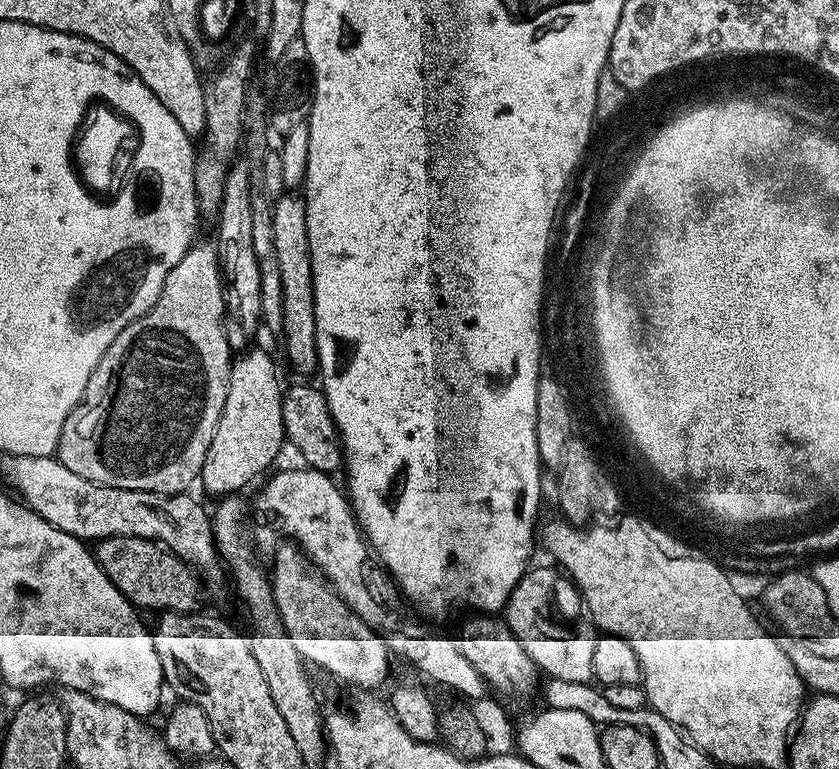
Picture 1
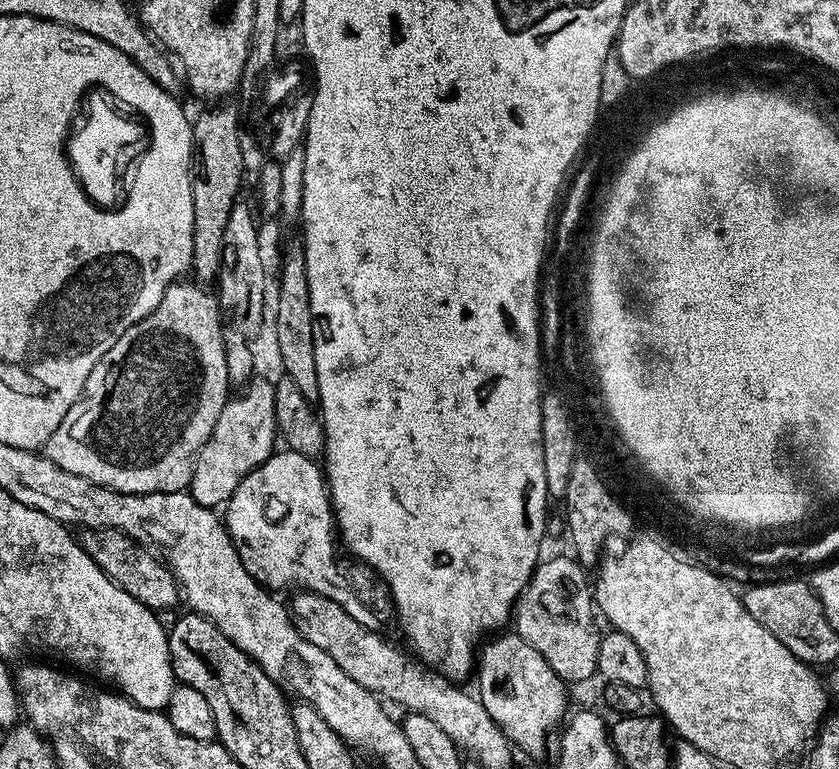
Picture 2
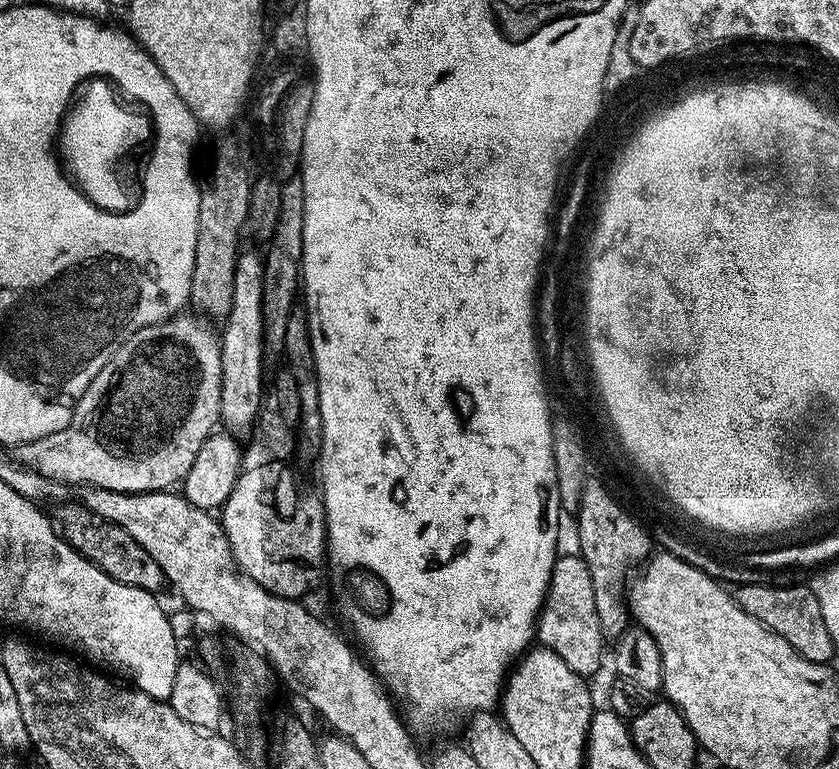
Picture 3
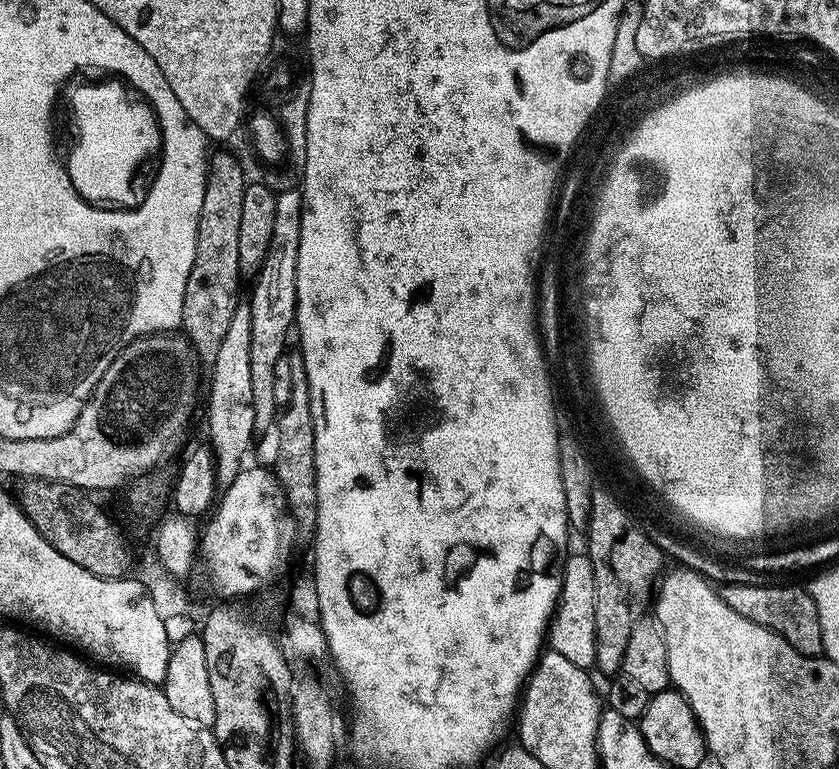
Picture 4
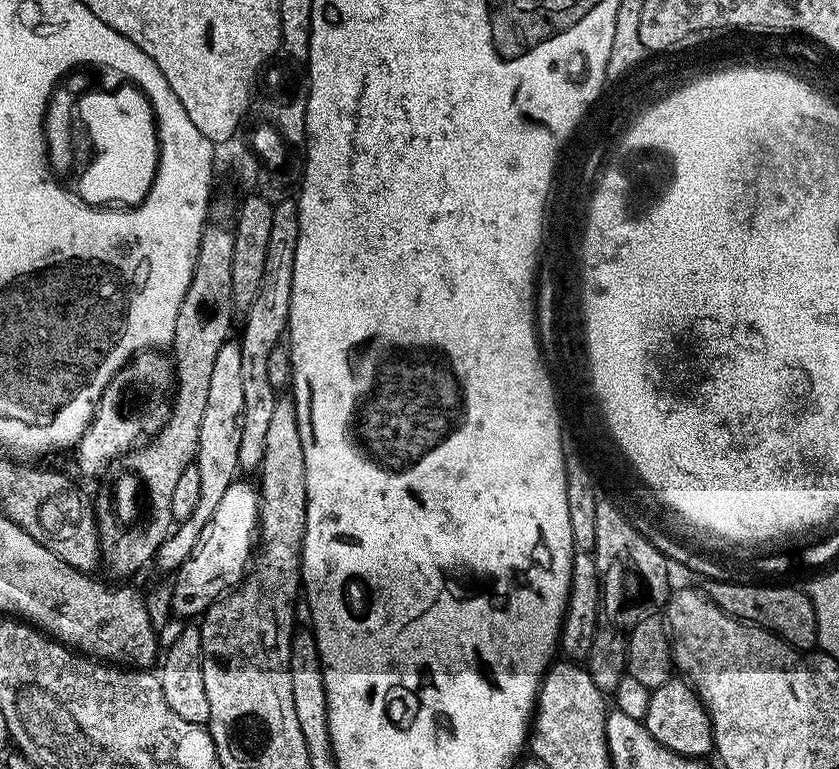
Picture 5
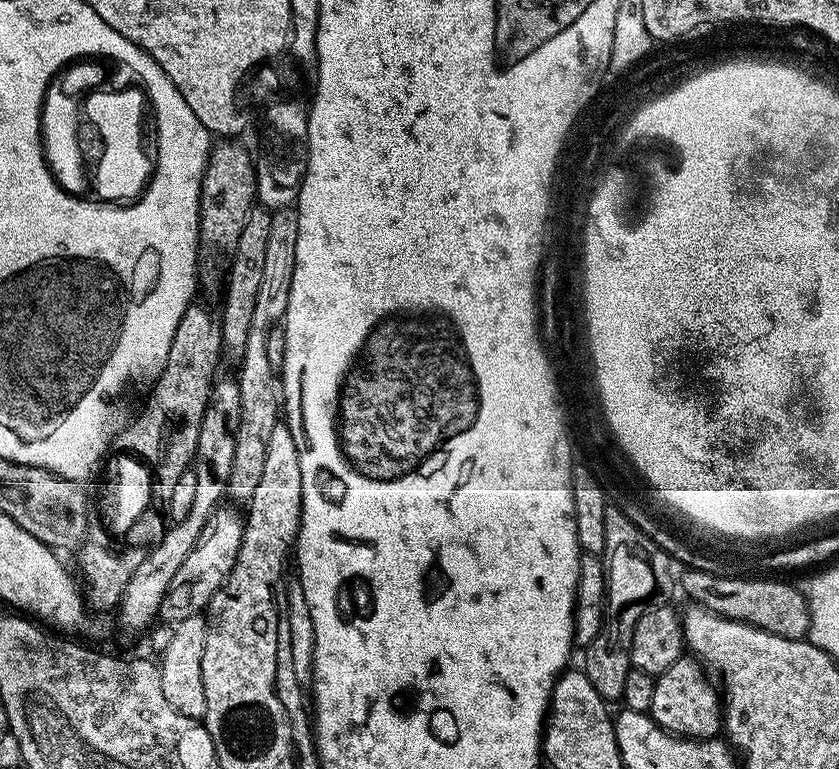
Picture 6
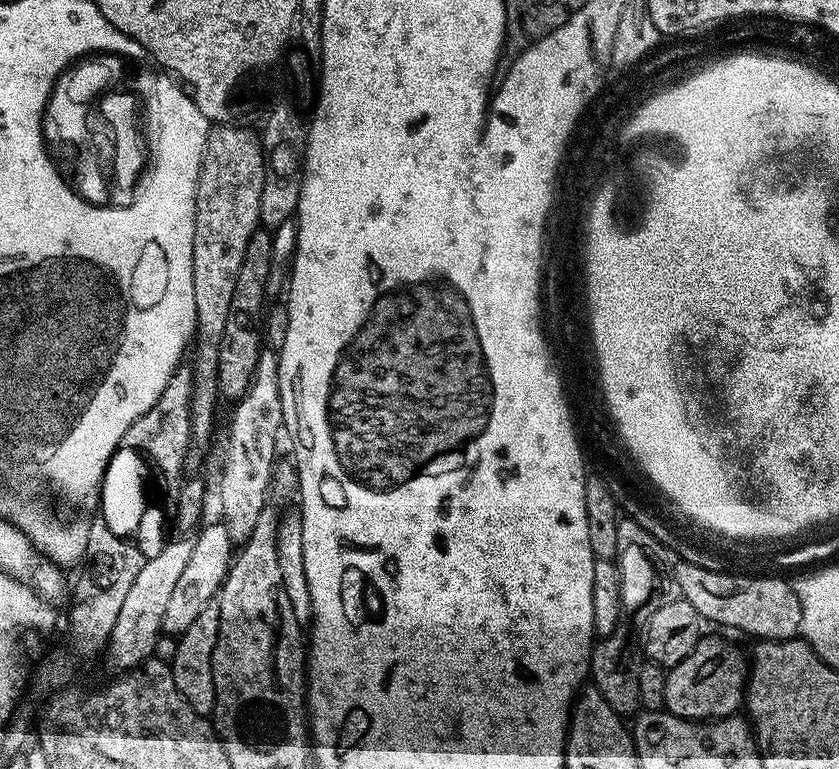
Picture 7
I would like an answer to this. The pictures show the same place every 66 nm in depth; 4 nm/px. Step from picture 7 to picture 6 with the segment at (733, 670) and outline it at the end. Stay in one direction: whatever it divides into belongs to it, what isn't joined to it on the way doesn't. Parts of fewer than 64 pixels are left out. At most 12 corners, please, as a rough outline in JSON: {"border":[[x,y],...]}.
{"border":[[691,659],[655,677],[650,715],[689,740],[721,731],[721,693]]}

